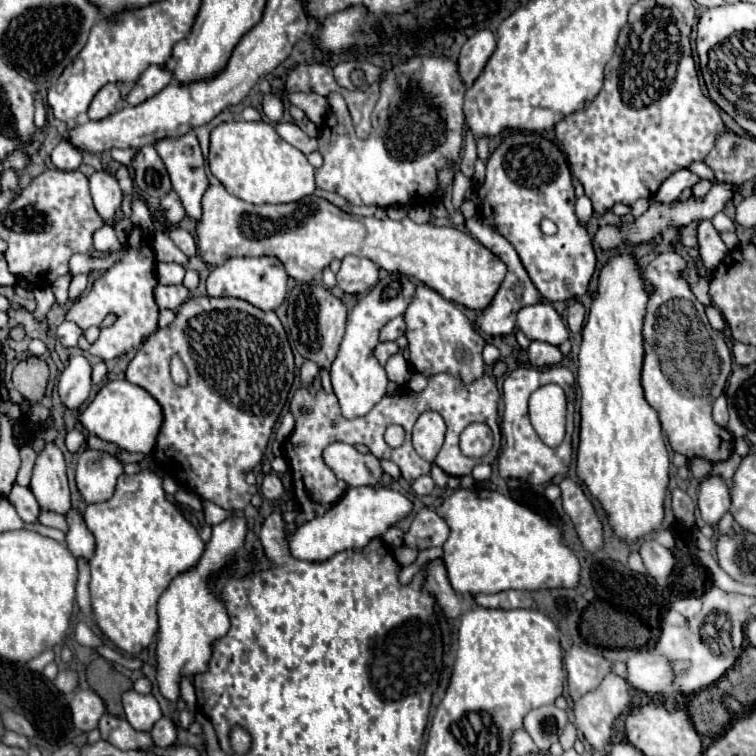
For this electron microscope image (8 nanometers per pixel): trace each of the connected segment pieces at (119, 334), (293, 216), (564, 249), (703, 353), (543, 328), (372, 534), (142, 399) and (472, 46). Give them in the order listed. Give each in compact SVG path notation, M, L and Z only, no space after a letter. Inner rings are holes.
M134 228L128 236L126 254L124 258L108 268L90 290L86 290L78 300L72 302L72 306L66 312L66 320L76 322L80 328L98 326L108 312L116 314L116 322L111 327L102 328L98 340L90 346L90 354L98 356L102 360L112 360L118 356L124 356L132 348L140 346L150 334L156 332L158 322L158 306L154 302L154 286L156 280L156 260L150 248L150 236L142 232L140 228Z
M222 184L208 186L204 198L202 198L202 220L196 226L198 230L198 248L200 256L206 264L220 266L228 258L244 258L244 256L274 256L278 258L288 276L292 276L298 282L310 282L316 276L322 274L326 266L330 266L332 260L342 260L348 254L370 258L376 266L384 268L386 272L400 272L410 278L416 278L418 282L426 284L428 288L442 294L446 300L454 300L464 304L466 308L480 312L490 304L494 298L498 286L502 284L508 268L506 264L486 246L482 246L472 234L462 232L454 226L432 226L432 224L416 224L408 216L394 222L390 218L378 220L378 218L364 218L356 214L348 214L334 206L332 202L318 198L316 194L304 196L302 200L296 200L292 204L248 204L244 200L238 200L236 196L228 194Z
M522 132L510 134L498 146L498 150L488 158L486 180L484 180L484 186L478 190L478 194L482 198L478 214L482 216L482 220L486 220L496 232L500 232L514 246L530 280L534 282L534 286L538 288L538 292L544 298L548 298L552 302L562 302L562 300L580 298L582 294L586 294L588 282L594 274L596 256L594 256L592 240L590 240L586 228L582 228L578 224L578 218L574 214L576 196L574 196L568 162L564 158L564 154L556 148L554 142L548 142L540 134L522 134ZM544 218L554 220L554 224L558 226L558 232L554 236L546 236L540 230L540 222Z
M664 252L658 254L644 270L646 284L652 286L648 306L646 306L646 318L644 318L644 366L642 366L642 388L646 402L658 412L662 432L668 436L668 442L674 452L682 452L686 458L706 458L710 462L720 462L730 456L734 450L734 438L726 428L720 428L712 420L712 402L716 396L724 390L726 378L730 374L732 356L724 342L724 334L716 332L706 314L704 306L694 298L694 294L688 288L688 282L684 278L686 262L676 252Z
M548 302L524 306L518 312L516 326L528 336L528 340L540 340L554 346L568 340L568 328Z
M384 486L348 488L344 496L338 500L338 504L334 504L324 516L306 520L294 530L286 532L286 542L292 558L322 562L342 550L364 548L370 540L386 532L386 528L390 528L394 522L404 518L410 510L412 510L412 502L392 488L384 488Z
M114 380L100 388L96 398L78 414L78 420L90 434L116 444L120 450L142 452L148 456L154 450L162 426L162 408L144 388L138 388L128 380Z
M478 30L464 42L458 56L458 70L466 86L470 86L478 78L478 74L486 66L486 60L492 56L494 48L496 48L496 36L490 30Z

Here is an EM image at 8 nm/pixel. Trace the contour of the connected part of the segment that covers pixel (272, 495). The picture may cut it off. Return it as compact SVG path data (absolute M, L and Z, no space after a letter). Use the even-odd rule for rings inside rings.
M266 474L264 480L262 480L262 496L268 498L268 500L280 500L280 496L284 494L284 486L282 486L282 480L276 476L276 474Z

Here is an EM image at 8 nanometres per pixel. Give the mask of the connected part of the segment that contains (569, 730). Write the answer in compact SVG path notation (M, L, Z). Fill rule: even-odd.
M568 722L568 724L564 726L562 734L560 734L560 744L562 744L564 750L568 750L568 748L574 746L574 740L576 740L576 728L574 728L572 722Z

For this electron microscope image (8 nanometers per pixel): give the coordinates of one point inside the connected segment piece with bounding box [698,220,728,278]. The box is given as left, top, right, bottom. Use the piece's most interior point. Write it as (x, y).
(712, 249)

